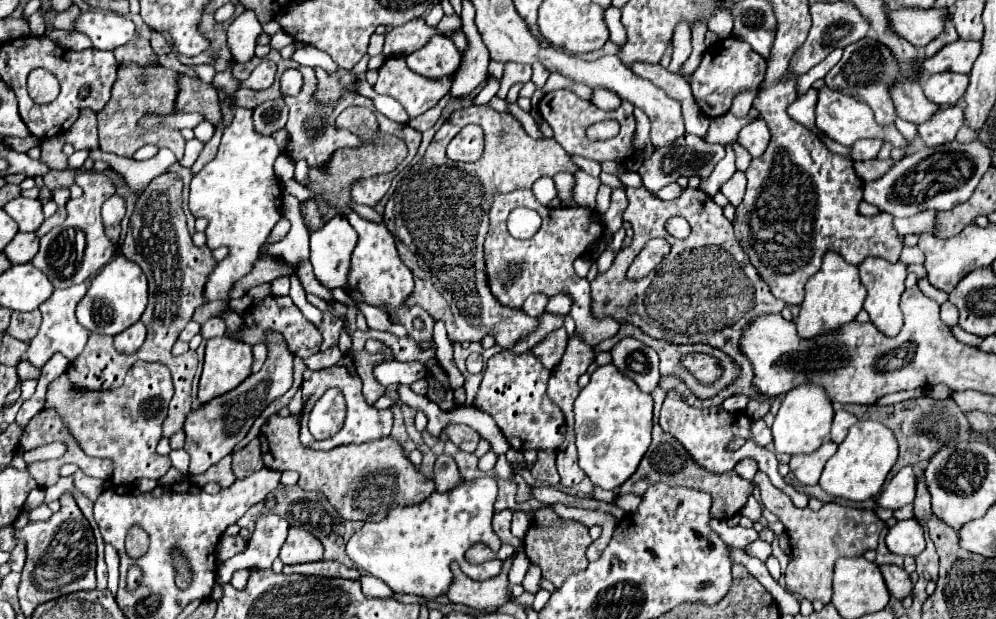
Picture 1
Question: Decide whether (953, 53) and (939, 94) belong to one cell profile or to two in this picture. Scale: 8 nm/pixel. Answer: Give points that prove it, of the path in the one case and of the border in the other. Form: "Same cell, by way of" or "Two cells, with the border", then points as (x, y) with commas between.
Two cells, with the border (924, 76), (936, 75), (942, 72), (953, 72), (969, 75)

